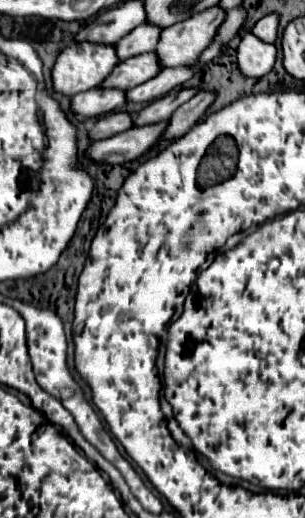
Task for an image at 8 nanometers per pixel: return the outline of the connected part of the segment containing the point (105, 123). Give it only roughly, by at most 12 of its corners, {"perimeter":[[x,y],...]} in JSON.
{"perimeter":[[127,112],[101,116],[89,140],[105,140],[131,128]]}

